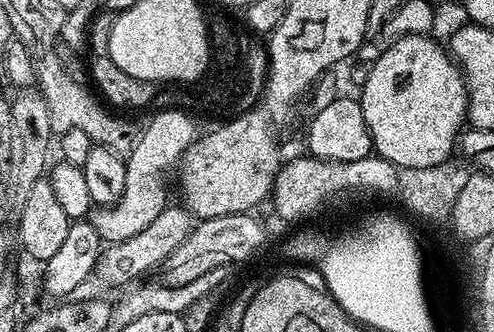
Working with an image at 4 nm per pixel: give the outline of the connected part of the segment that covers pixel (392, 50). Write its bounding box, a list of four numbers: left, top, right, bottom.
[358,35,468,167]

